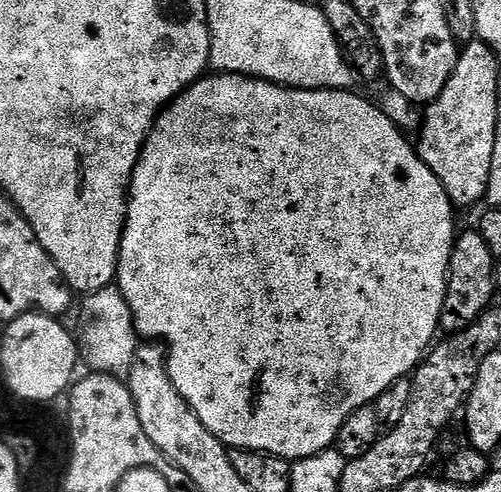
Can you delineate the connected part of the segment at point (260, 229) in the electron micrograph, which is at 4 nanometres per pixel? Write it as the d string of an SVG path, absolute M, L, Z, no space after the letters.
M222 72L222 73L219 73L219 74L205 74L205 75L203 75L203 76L201 76L201 77L200 77L200 79L199 79L199 80L197 80L197 81L196 81L196 83L194 83L194 84L191 84L191 86L189 86L189 87L188 87L188 88L187 88L187 89L186 89L186 91L185 91L185 92L183 92L183 93L182 93L182 95L181 95L181 96L178 96L178 97L176 97L176 99L175 99L175 100L173 100L173 101L172 101L172 103L171 103L171 104L169 104L169 105L168 105L168 107L167 107L167 108L165 108L165 109L164 109L164 111L163 111L163 112L161 112L161 114L160 114L160 117L158 117L158 119L156 119L156 121L155 121L155 122L154 122L154 126L153 126L153 127L152 127L152 129L151 129L151 130L150 130L150 134L149 134L149 135L148 135L148 137L147 137L147 138L146 138L146 142L145 142L145 143L144 143L144 149L143 149L143 150L142 150L142 151L140 151L140 161L138 161L138 163L137 163L137 164L136 164L136 168L135 168L135 170L133 170L133 171L132 171L132 186L131 186L131 188L129 188L129 190L128 190L128 216L127 216L127 218L125 218L125 220L124 220L124 233L123 233L123 234L122 234L122 242L121 242L121 243L120 243L120 261L119 261L119 262L118 262L118 266L117 266L117 267L116 267L116 278L115 278L115 283L116 283L116 284L117 284L117 285L118 285L118 287L119 287L119 289L120 289L120 292L121 292L121 294L122 294L122 295L124 295L124 296L125 296L125 300L126 300L126 305L128 305L128 306L129 306L129 308L130 308L130 314L132 314L132 315L133 315L133 324L134 324L134 326L135 326L135 327L136 327L136 330L137 330L137 332L138 332L138 333L139 333L139 335L140 335L140 336L141 336L141 337L144 337L144 338L155 338L155 339L156 339L156 340L157 340L157 341L160 341L160 342L162 342L162 344L163 344L163 347L164 347L164 348L165 348L165 349L166 349L166 363L167 363L167 365L168 365L168 373L169 373L169 374L170 374L170 378L171 378L171 379L172 379L172 381L173 381L173 382L174 382L174 386L175 386L175 387L176 387L176 389L177 389L177 390L178 390L178 394L182 394L182 398L183 398L183 399L184 399L184 401L186 401L186 403L188 403L188 404L189 404L189 405L190 405L190 407L191 407L191 408L192 408L192 409L193 409L193 410L194 410L194 414L195 414L195 415L196 415L196 417L197 417L197 418L198 418L198 419L199 419L199 420L200 420L200 421L201 421L201 422L202 422L202 426L206 426L206 430L210 430L210 434L214 434L214 435L215 435L215 436L216 436L216 437L217 437L217 438L219 438L219 439L220 439L220 440L221 440L221 442L223 442L223 443L224 443L224 445L225 445L225 446L227 446L227 447L228 447L228 448L229 448L229 449L234 449L234 448L245 448L245 449L246 449L246 450L250 450L250 451L251 451L251 452L265 452L265 453L266 453L266 454L270 454L270 455L271 455L271 456L281 456L281 458L282 458L282 459L284 459L284 460L287 460L287 461L289 461L289 462L295 462L295 461L297 461L297 460L305 460L305 459L306 459L306 458L310 458L310 457L311 457L311 456L317 456L317 455L318 455L318 454L319 454L319 453L320 453L320 452L326 452L326 451L329 451L329 449L331 449L331 448L332 448L332 447L333 447L333 445L335 445L335 442L336 442L336 435L337 435L337 434L338 434L338 430L342 430L342 422L346 422L346 418L350 418L350 414L354 414L354 410L358 410L358 409L359 409L359 408L367 408L367 407L369 407L369 406L372 406L372 405L375 405L375 403L376 403L376 400L377 400L377 398L379 398L379 397L380 397L380 395L381 395L381 394L382 394L382 390L386 390L386 389L387 389L387 388L389 388L389 387L390 387L390 386L394 386L394 382L398 382L398 381L399 381L399 380L402 380L402 379L405 379L405 377L407 377L407 376L408 376L408 375L409 375L409 373L411 373L411 372L412 372L412 371L413 371L413 369L415 369L415 368L416 368L416 367L417 367L417 365L419 365L419 363L420 363L420 361L421 361L421 360L423 360L423 359L424 359L424 357L425 357L425 355L426 355L426 353L427 353L427 352L428 352L428 351L429 351L429 349L431 349L431 348L432 348L432 347L433 347L433 344L434 344L434 341L435 341L435 340L436 340L436 339L437 339L437 336L438 336L438 329L439 329L439 327L440 327L440 311L441 311L441 310L442 310L442 302L443 302L443 301L444 301L444 295L445 295L445 294L446 294L446 290L447 290L447 289L448 289L448 267L449 267L449 266L450 266L450 258L451 258L451 257L452 257L452 245L453 245L453 243L454 243L454 241L455 241L455 239L456 239L456 237L457 237L457 235L458 235L458 227L457 227L457 228L456 228L456 224L455 224L455 222L454 222L454 221L452 221L452 212L453 212L453 213L454 213L454 205L453 205L453 202L452 202L452 199L451 199L451 198L449 198L449 197L448 197L448 195L447 195L447 194L446 194L446 190L445 190L445 189L444 189L444 187L443 187L443 186L442 186L442 182L438 182L438 178L437 178L437 177L436 177L436 175L435 175L435 174L434 174L434 170L430 170L430 166L426 166L426 162L425 162L425 161L424 161L424 159L423 159L423 158L422 158L422 157L421 157L421 156L420 156L420 153L419 153L419 151L417 151L417 149L416 149L416 148L415 148L415 147L414 147L414 144L413 144L413 141L412 141L412 144L411 144L411 142L410 142L410 141L408 141L408 140L407 140L407 139L408 139L408 140L411 140L411 139L409 139L409 137L408 137L408 136L407 136L407 135L405 135L405 133L404 133L404 132L403 132L403 131L402 131L402 130L401 130L401 129L400 129L400 128L399 128L399 126L398 126L398 125L397 125L397 124L395 124L395 122L394 122L394 121L392 121L392 119L390 119L390 117L389 117L389 116L387 116L387 114L386 114L386 113L385 113L385 112L383 112L383 110L382 110L382 109L380 109L380 105L379 105L379 103L376 103L376 102L373 102L373 101L372 101L372 104L371 104L371 102L370 102L370 101L368 101L368 100L367 100L367 98L366 98L366 97L364 97L364 96L359 96L359 94L358 94L358 93L356 93L356 90L341 90L341 89L339 89L339 88L283 88L283 87L282 87L282 86L281 86L281 84L271 84L271 82L270 82L270 81L269 81L269 80L256 80L256 79L254 79L254 77L253 77L253 76L239 76L239 75L238 75L238 74L234 74L234 73L233 73L233 72Z

